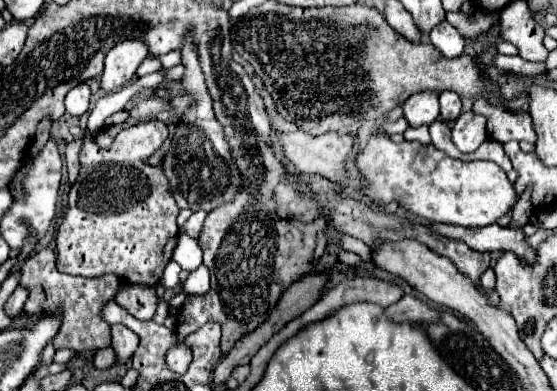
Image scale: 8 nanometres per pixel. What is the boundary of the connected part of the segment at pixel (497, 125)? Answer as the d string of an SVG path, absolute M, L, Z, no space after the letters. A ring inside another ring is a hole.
M484 98L474 100L472 112L486 116L488 136L494 142L504 144L504 142L510 142L510 140L516 140L516 142L526 140L526 142L534 144L534 140L536 140L536 132L534 132L530 116L510 112L502 106L492 106Z

